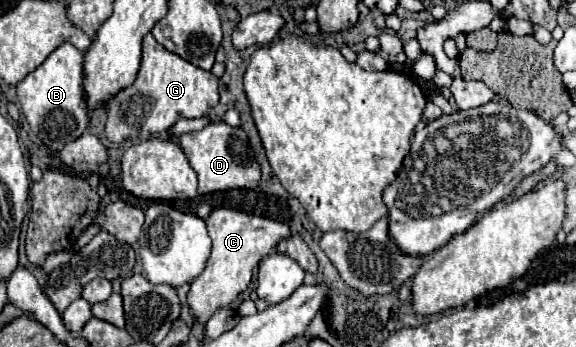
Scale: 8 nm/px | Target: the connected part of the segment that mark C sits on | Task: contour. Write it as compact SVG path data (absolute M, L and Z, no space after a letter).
M230 208L214 210L206 220L206 226L212 238L212 254L206 262L204 272L190 284L188 292L188 304L192 308L192 314L202 322L206 322L208 316L216 312L216 308L228 308L232 300L248 288L258 262L264 260L280 240L292 234L292 230L282 222Z

